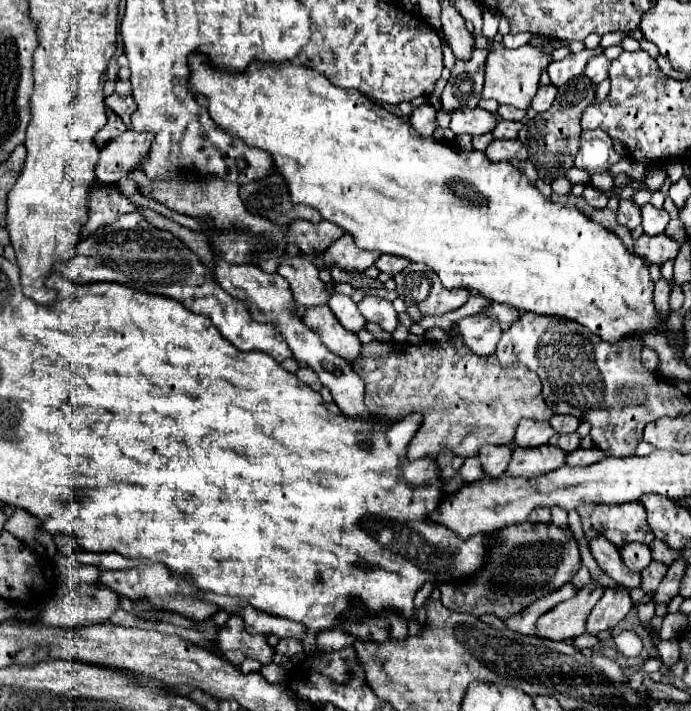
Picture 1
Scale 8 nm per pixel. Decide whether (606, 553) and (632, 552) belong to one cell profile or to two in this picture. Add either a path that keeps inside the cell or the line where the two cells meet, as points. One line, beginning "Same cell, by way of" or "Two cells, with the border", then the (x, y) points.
Two cells, with the border (619, 549), (620, 556), (622, 557), (624, 564), (631, 571), (642, 572)

